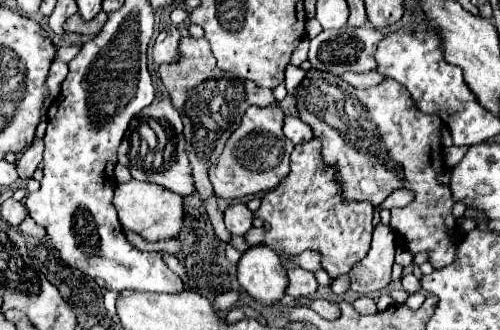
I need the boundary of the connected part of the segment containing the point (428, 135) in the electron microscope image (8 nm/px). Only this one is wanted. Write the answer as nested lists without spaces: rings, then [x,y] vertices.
[[[308,71],[306,79],[296,89],[298,111],[300,119],[308,123],[314,131],[314,137],[322,141],[322,155],[324,161],[336,167],[336,181],[342,185],[342,195],[348,201],[370,201],[382,203],[394,189],[406,187],[416,193],[416,199],[402,207],[390,209],[392,219],[390,227],[402,235],[406,247],[412,255],[428,251],[430,263],[436,269],[450,265],[456,257],[456,219],[452,215],[452,193],[446,185],[438,183],[438,175],[444,171],[442,161],[442,139],[440,139],[440,117],[432,117],[428,113],[420,113],[416,105],[412,105],[412,97],[408,97],[408,89],[404,89],[398,81],[386,79],[384,83],[370,87],[370,89],[354,89],[352,85],[344,83],[340,77],[324,71]]]

